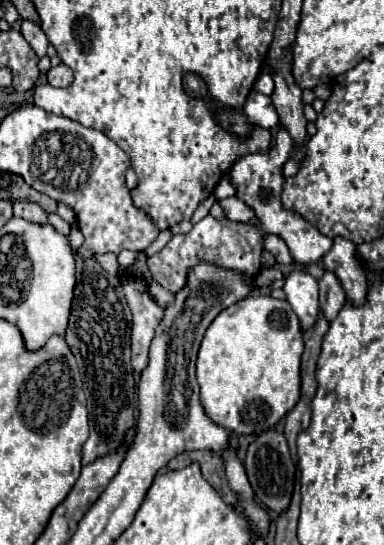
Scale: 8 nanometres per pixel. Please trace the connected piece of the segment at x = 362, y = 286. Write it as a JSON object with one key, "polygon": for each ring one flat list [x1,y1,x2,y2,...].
{"polygon":[[335,237,333,247,323,257,323,267,325,271,335,273,335,277,341,281,347,299,351,299,355,307,359,307,359,303,363,303,363,299,367,297,367,279,357,259,355,243,343,237]]}

